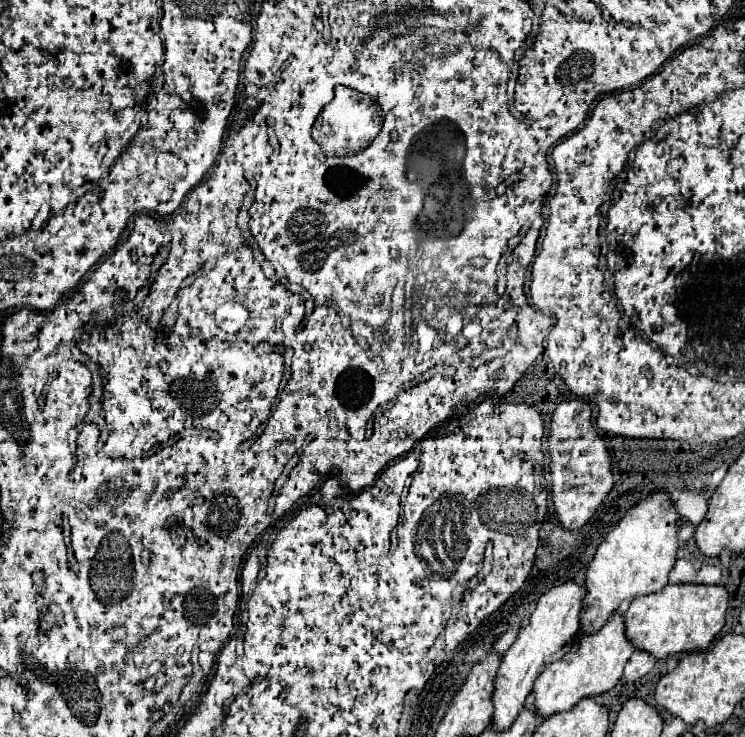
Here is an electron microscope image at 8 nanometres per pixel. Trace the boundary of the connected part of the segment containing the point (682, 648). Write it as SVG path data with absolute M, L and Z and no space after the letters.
M667 584L659 594L645 594L631 602L625 612L627 638L635 648L647 650L657 658L705 650L725 624L727 600L729 592L719 584Z

